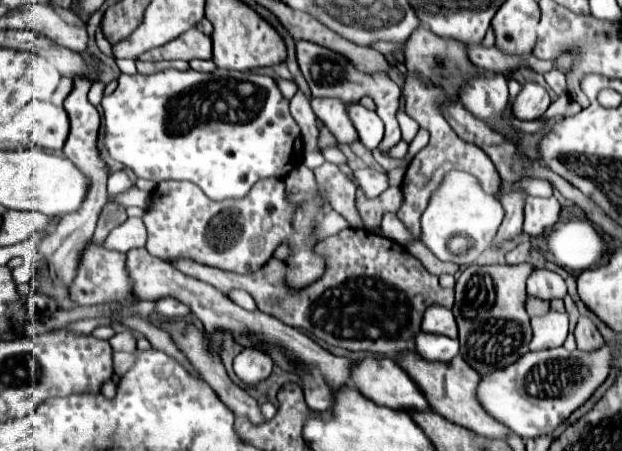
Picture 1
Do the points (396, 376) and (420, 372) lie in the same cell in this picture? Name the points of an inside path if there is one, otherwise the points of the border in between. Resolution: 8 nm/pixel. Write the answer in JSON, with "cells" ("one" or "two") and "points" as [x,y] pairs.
{"cells":"two","points":[[397,362],[420,386],[430,404],[431,410]]}

